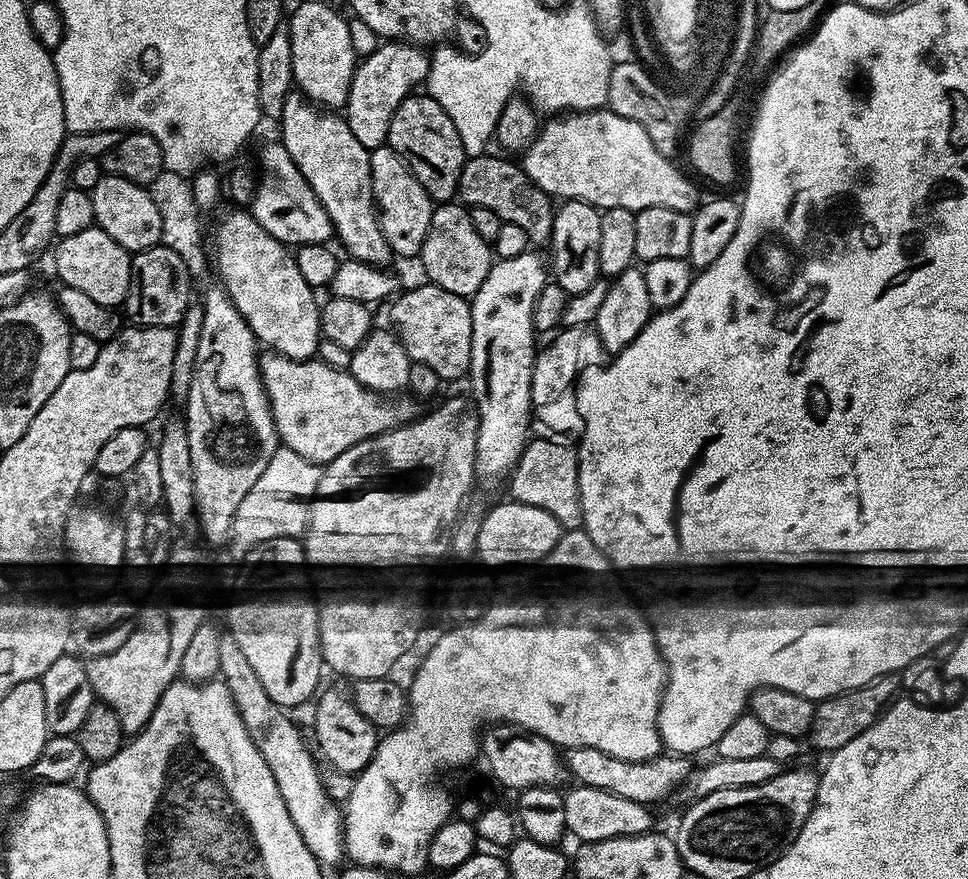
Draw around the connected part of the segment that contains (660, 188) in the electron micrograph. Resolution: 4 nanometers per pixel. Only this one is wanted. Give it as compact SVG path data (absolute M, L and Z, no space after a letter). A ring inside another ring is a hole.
M610 110L569 112L545 119L532 145L522 156L522 167L526 175L543 192L561 201L581 200L595 204L601 210L625 208L637 213L650 206L666 206L670 210L691 213L698 204L696 188L672 163L669 157L654 150L650 134L646 134L638 122L630 122L630 118L622 118L622 114L614 114Z

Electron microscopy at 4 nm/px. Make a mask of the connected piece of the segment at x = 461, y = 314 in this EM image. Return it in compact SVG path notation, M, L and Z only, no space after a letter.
M423 283L409 292L401 291L391 301L391 331L396 333L412 362L423 362L430 366L441 381L467 377L470 366L471 303L458 294L450 294L450 290L442 290L442 286Z

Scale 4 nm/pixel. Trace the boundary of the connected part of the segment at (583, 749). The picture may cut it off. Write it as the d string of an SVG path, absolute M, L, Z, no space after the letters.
M578 746L567 749L563 753L562 759L569 777L577 785L606 790L610 794L618 794L622 798L630 798L634 802L649 806L655 805L655 800L666 799L676 787L679 789L690 776L690 767L688 768L687 762L684 761L687 759L680 754L661 754L652 760L635 764L626 762L622 758L614 758L602 750L594 750L594 746Z

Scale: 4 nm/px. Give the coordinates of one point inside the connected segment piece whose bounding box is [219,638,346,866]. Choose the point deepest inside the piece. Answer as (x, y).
(322, 825)

